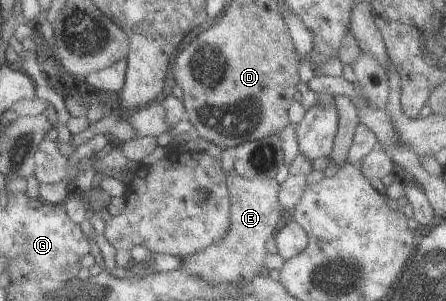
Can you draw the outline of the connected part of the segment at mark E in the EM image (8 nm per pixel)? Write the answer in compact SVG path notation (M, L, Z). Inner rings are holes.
M230 169L226 173L226 187L230 200L228 225L225 234L208 247L178 258L180 269L188 275L202 278L209 285L237 285L250 282L260 274L266 255L265 243L277 228L282 208L278 203L278 183L275 179L241 178Z

